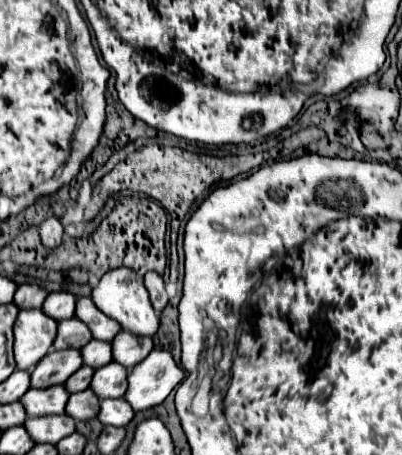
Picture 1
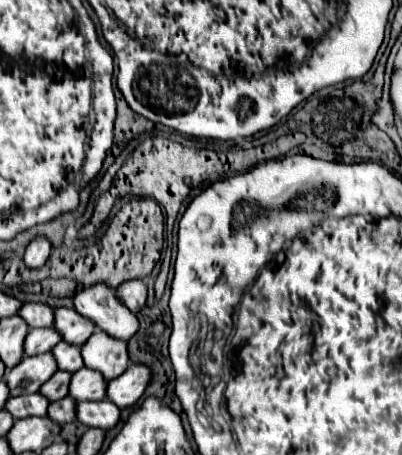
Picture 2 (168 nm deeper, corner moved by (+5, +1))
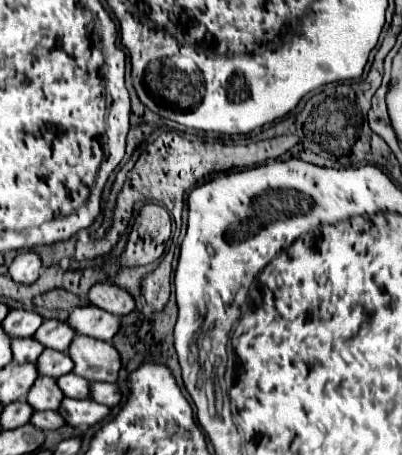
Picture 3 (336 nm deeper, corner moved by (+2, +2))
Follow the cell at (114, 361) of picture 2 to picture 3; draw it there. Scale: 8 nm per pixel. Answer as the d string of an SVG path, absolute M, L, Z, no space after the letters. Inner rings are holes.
M75 335L67 353L73 361L73 373L87 379L89 383L117 381L121 361L119 361L119 353L113 347L113 343L93 341L91 337Z

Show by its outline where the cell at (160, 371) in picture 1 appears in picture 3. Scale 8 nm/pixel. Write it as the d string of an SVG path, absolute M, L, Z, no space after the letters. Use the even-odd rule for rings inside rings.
M91 383L89 389L91 389L89 397L101 405L115 407L121 401L121 393L115 383Z

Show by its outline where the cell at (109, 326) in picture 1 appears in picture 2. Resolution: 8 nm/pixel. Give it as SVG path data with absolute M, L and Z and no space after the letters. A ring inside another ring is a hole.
M58 308L54 326L66 342L76 346L84 346L84 342L88 342L88 338L96 332L96 326L92 326L92 322L88 322L82 314L76 314L74 308Z

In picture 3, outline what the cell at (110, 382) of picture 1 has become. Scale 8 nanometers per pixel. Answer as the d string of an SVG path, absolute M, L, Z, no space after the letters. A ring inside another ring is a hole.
M67 373L57 377L57 387L63 391L65 397L71 399L87 399L89 397L89 381L77 377L75 373Z

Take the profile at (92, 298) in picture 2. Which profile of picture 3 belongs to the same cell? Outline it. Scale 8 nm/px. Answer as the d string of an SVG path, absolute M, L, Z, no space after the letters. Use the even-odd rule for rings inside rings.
M93 305L75 307L69 313L67 323L71 325L71 329L75 329L77 335L87 335L87 337L101 339L101 341L111 341L113 335L121 327L119 317L115 317L103 309L97 309Z

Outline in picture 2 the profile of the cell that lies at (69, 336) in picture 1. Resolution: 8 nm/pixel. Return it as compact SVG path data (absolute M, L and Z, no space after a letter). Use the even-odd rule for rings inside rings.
M50 326L50 328L34 328L26 336L24 352L26 352L26 356L44 354L44 352L52 350L52 346L56 346L58 342L62 342L62 338L60 338L60 332L54 326Z

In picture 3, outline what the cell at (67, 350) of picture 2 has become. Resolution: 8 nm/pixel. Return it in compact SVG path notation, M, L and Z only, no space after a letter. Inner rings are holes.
M45 349L39 359L37 359L37 369L39 369L39 377L53 377L57 379L59 375L71 373L71 359L67 357L67 353L61 351L53 351L53 349Z

